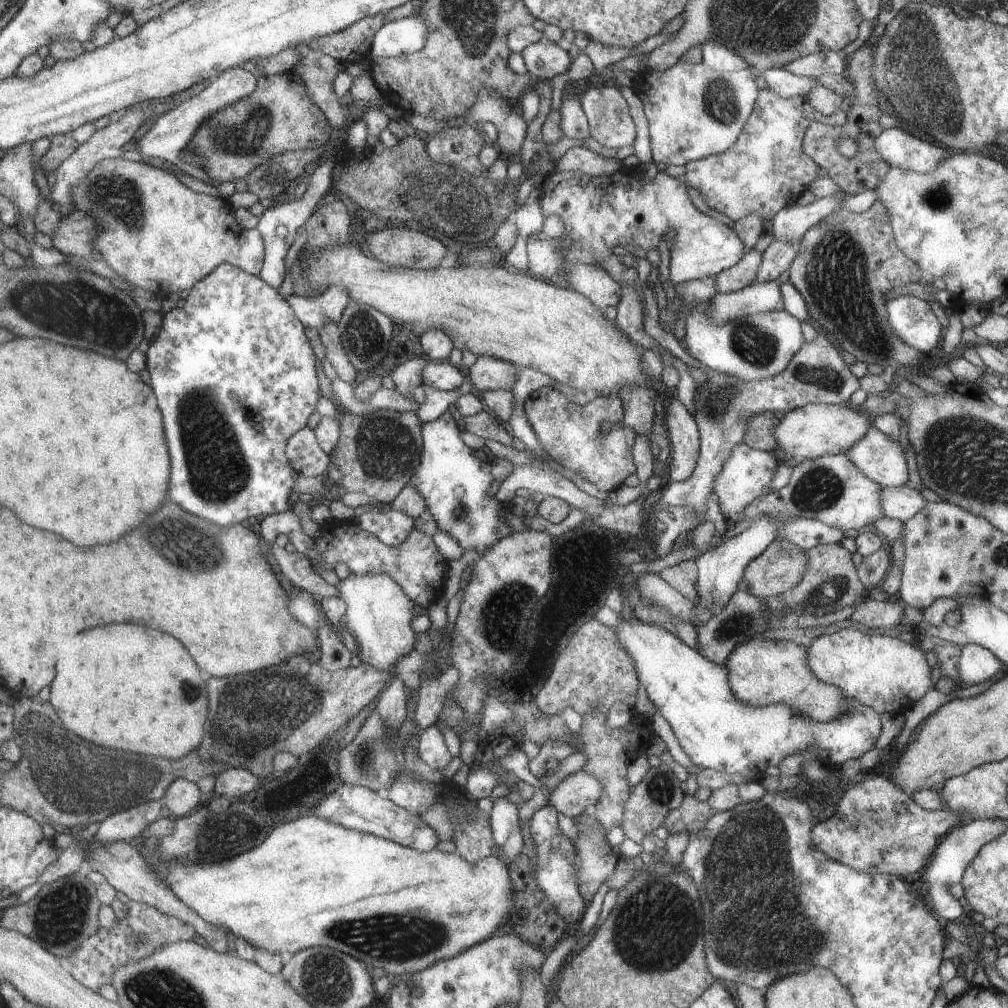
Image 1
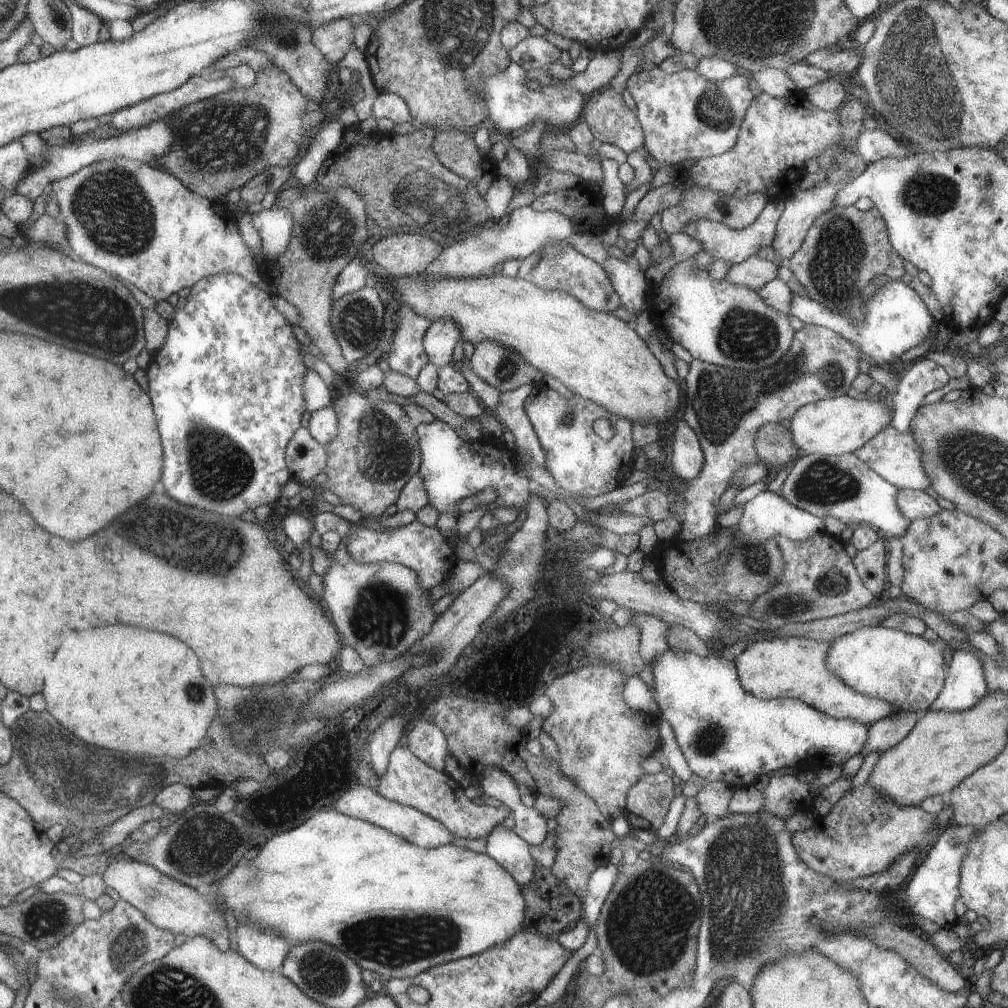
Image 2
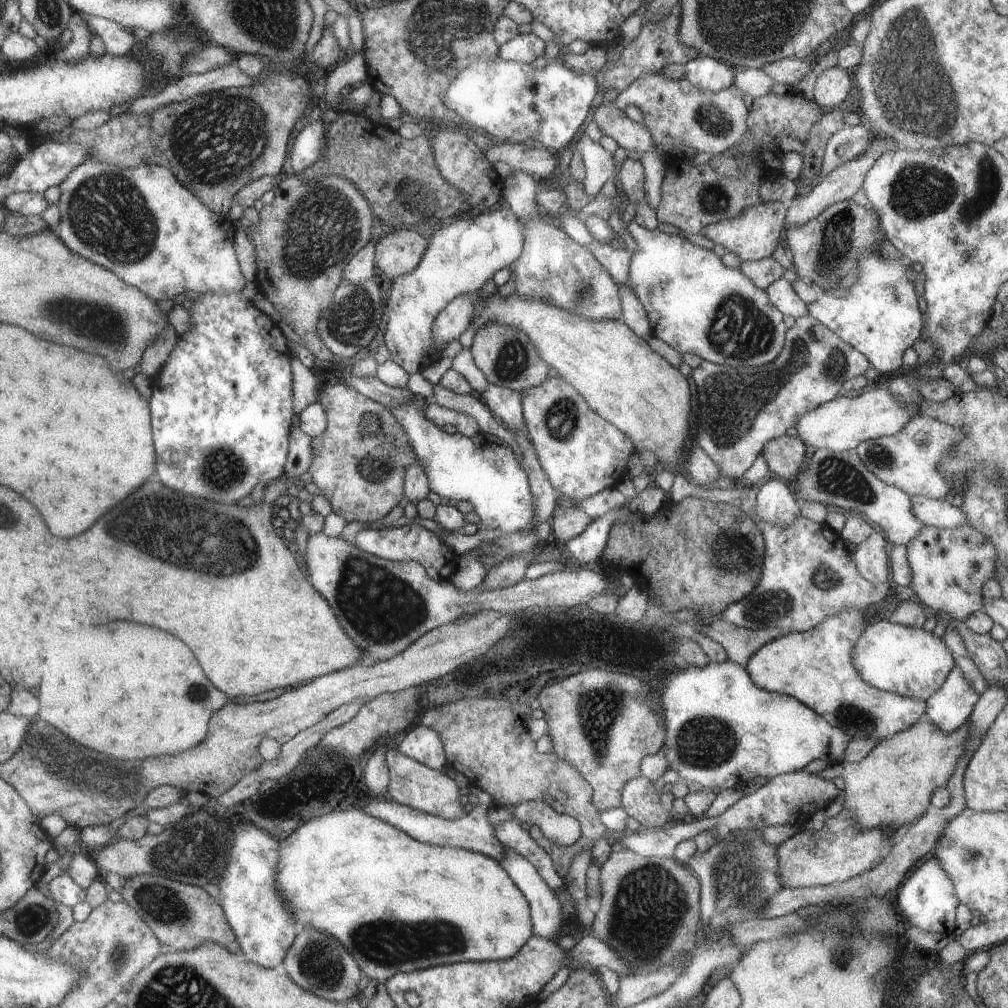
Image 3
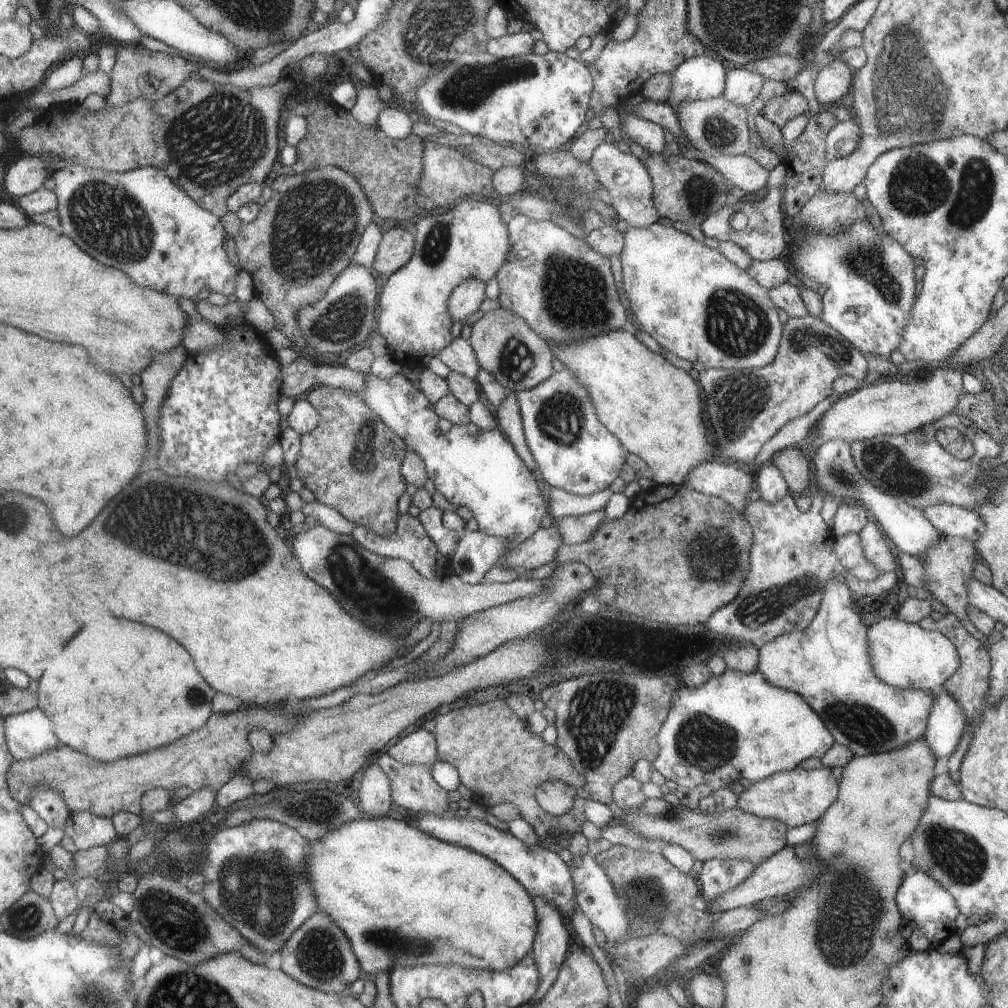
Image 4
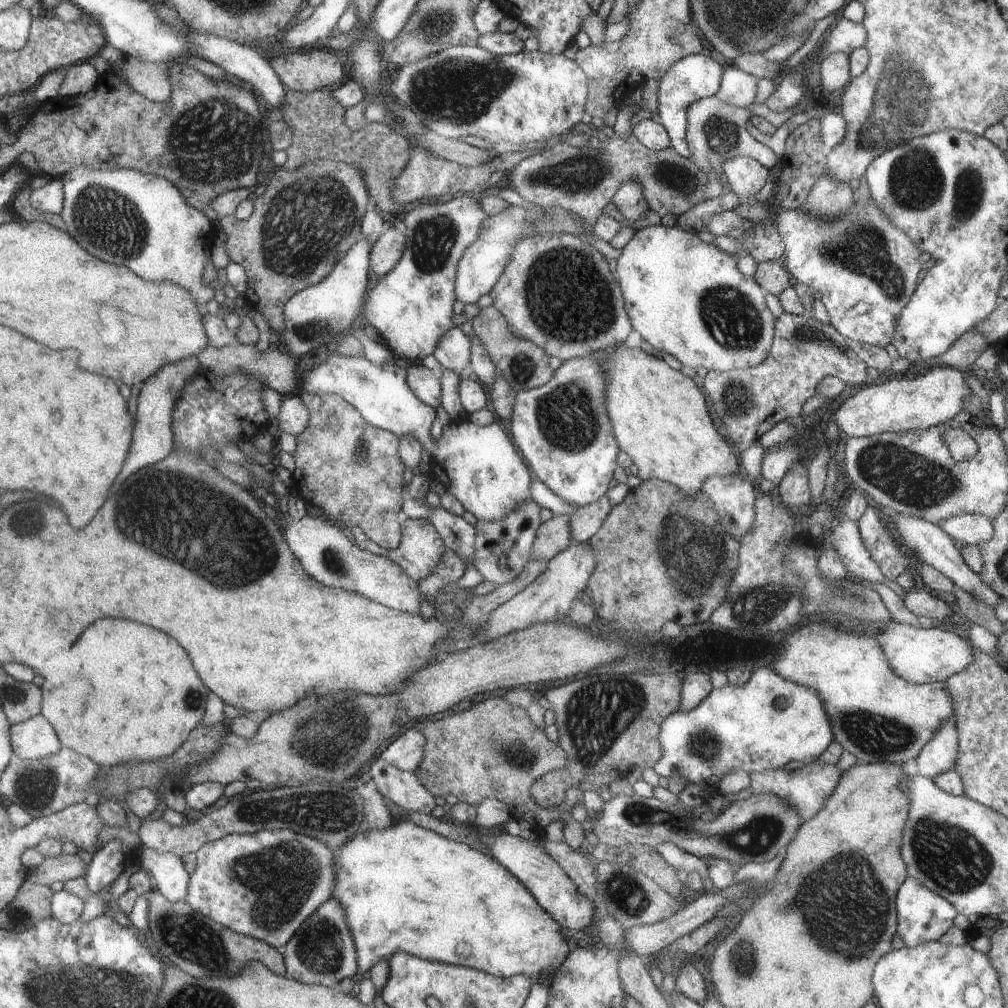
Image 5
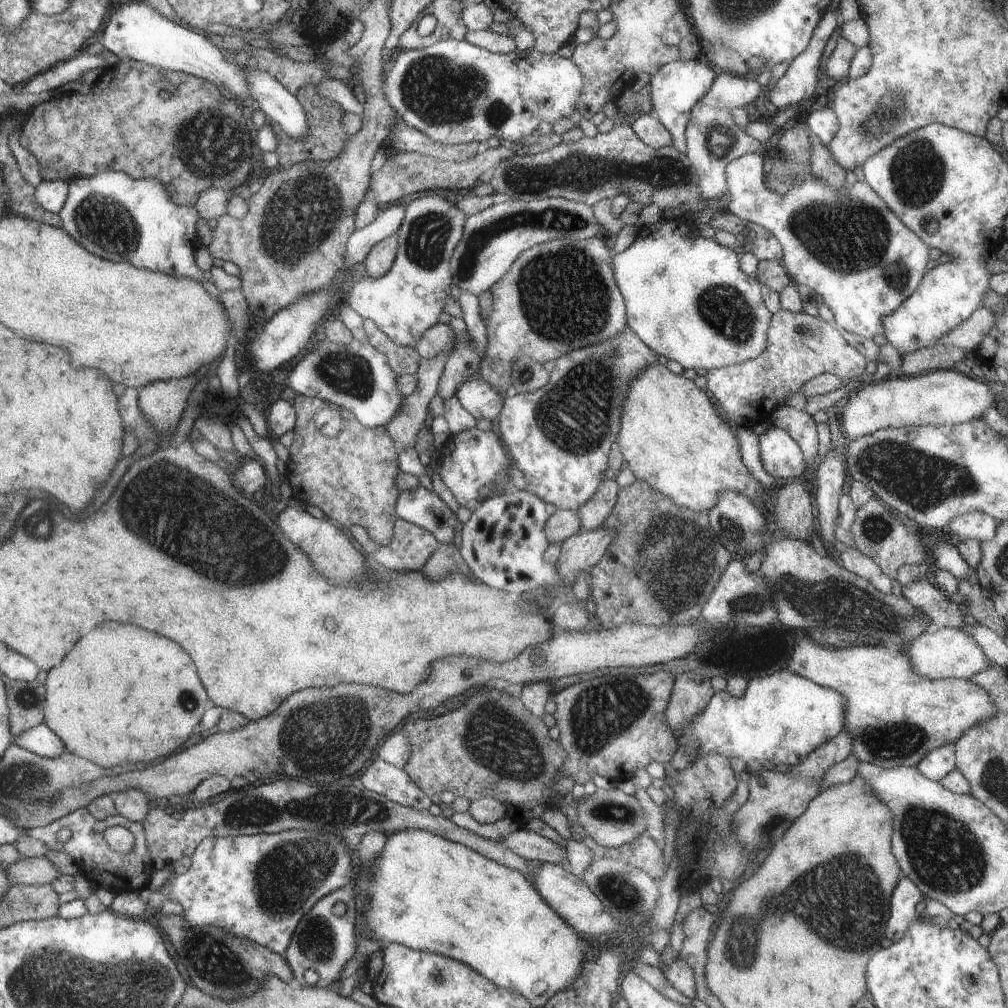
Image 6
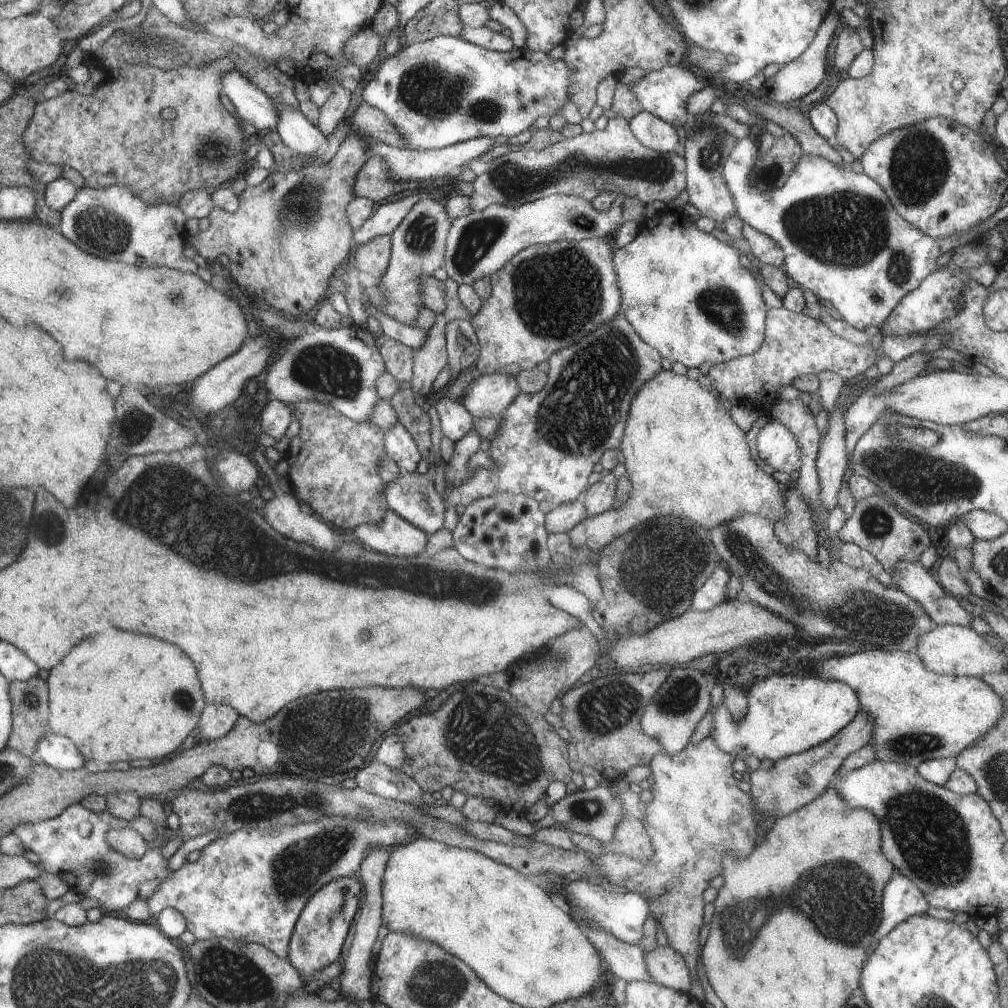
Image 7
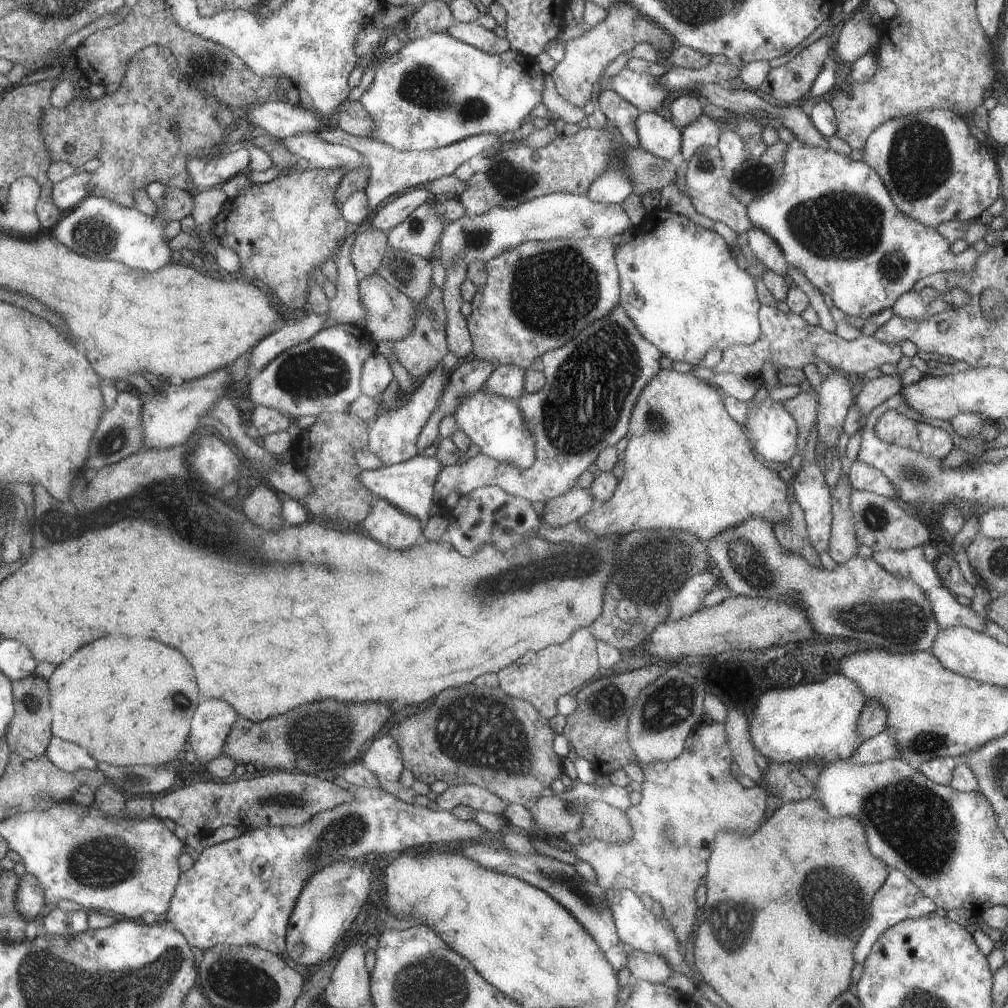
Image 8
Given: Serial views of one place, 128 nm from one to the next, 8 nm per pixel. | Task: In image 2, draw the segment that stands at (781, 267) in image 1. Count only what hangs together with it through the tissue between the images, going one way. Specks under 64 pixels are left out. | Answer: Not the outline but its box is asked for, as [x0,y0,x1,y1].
[771,181,851,265]

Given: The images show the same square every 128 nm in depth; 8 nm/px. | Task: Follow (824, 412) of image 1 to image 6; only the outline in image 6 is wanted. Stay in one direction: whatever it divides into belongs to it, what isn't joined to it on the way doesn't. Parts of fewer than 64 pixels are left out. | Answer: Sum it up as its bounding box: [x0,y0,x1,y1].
[839,370,998,442]

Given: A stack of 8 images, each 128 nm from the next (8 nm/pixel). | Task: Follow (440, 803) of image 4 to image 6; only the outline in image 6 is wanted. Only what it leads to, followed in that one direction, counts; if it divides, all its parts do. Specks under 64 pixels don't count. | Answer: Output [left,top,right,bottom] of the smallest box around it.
[359,758,430,808]

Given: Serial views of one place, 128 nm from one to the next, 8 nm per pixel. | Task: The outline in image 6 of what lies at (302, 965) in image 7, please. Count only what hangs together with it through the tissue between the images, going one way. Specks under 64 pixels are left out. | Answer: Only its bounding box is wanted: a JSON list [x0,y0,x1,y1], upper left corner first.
[283,887,356,988]

